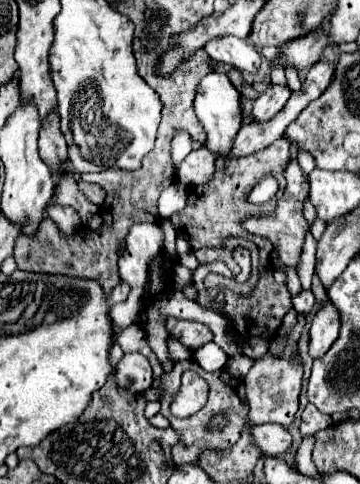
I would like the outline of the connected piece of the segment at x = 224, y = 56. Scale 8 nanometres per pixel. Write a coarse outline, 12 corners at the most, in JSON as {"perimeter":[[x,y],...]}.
{"perimeter":[[226,36],[204,44],[216,60],[256,72],[262,56],[242,38]]}

